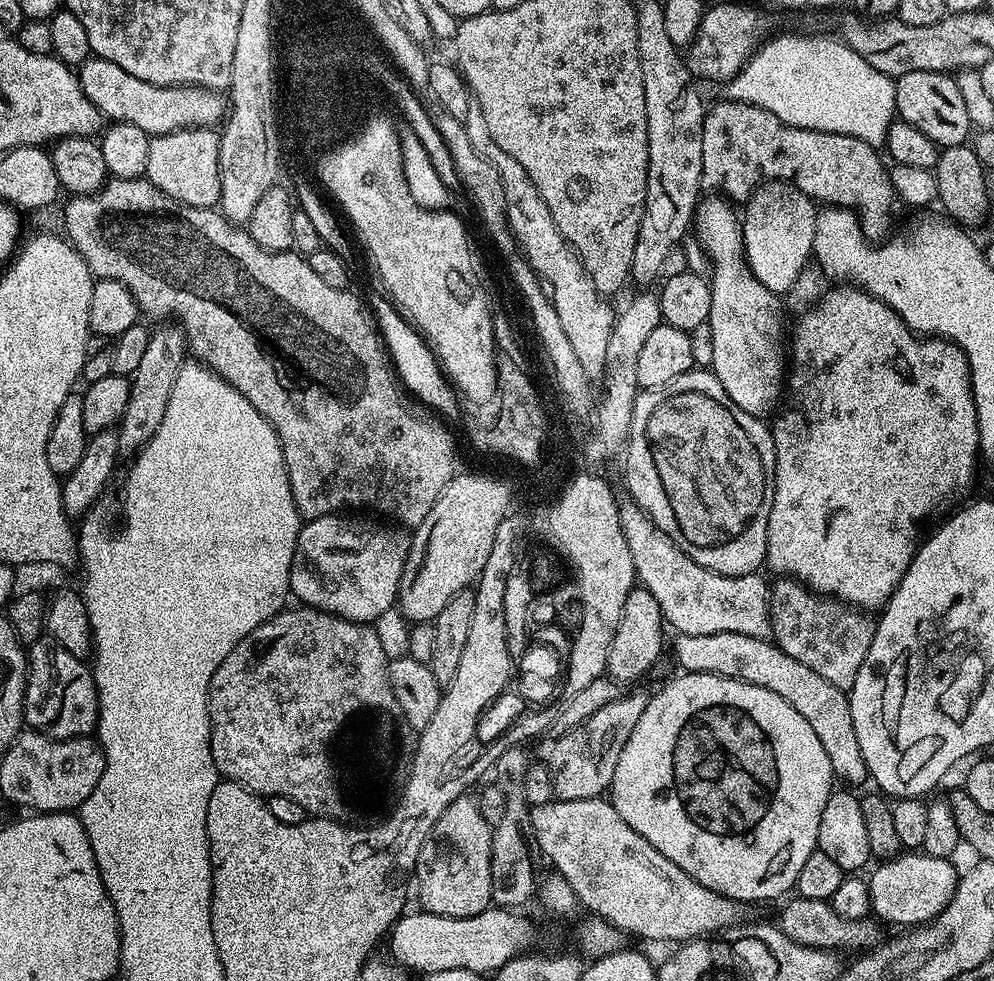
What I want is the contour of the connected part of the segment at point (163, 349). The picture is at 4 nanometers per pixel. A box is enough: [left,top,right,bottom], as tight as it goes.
[115,322,186,457]

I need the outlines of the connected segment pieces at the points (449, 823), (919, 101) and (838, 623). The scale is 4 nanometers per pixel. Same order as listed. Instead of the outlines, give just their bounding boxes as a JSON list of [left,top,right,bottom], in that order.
[[414,794,493,918],[896,70,973,149],[768,576,874,690]]

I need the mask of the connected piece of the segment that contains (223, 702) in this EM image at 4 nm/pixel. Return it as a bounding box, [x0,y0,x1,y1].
[208,607,418,822]

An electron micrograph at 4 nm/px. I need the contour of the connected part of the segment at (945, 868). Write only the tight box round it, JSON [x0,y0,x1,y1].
[867,850,958,926]

